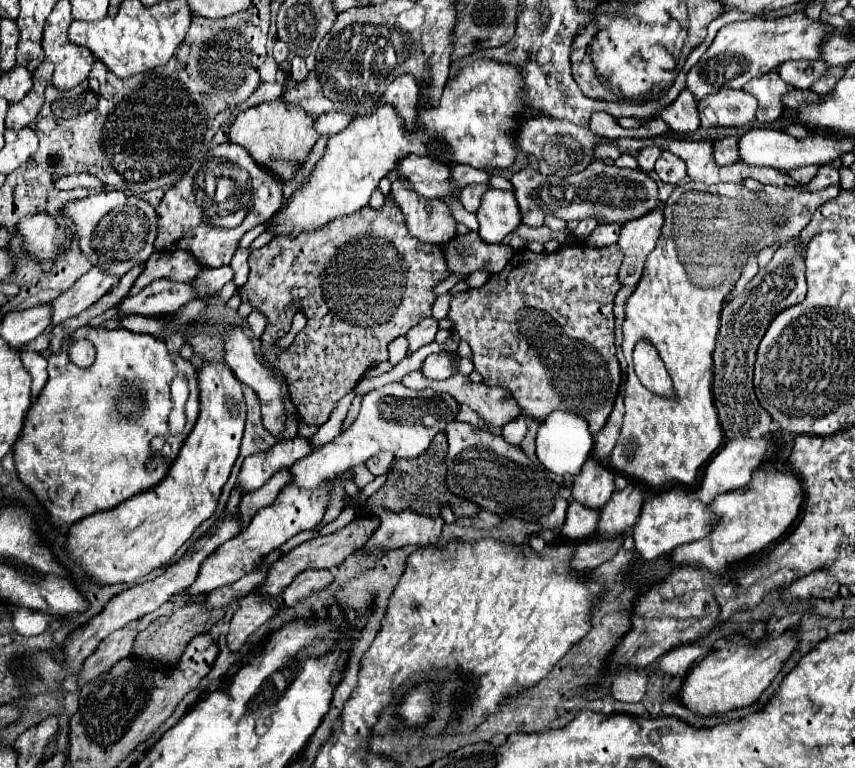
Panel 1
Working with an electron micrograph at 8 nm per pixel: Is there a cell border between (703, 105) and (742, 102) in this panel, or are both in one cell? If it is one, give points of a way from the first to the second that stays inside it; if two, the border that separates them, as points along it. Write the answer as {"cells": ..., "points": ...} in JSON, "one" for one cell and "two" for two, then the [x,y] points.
{"cells":"one","points":[[715,101]]}

